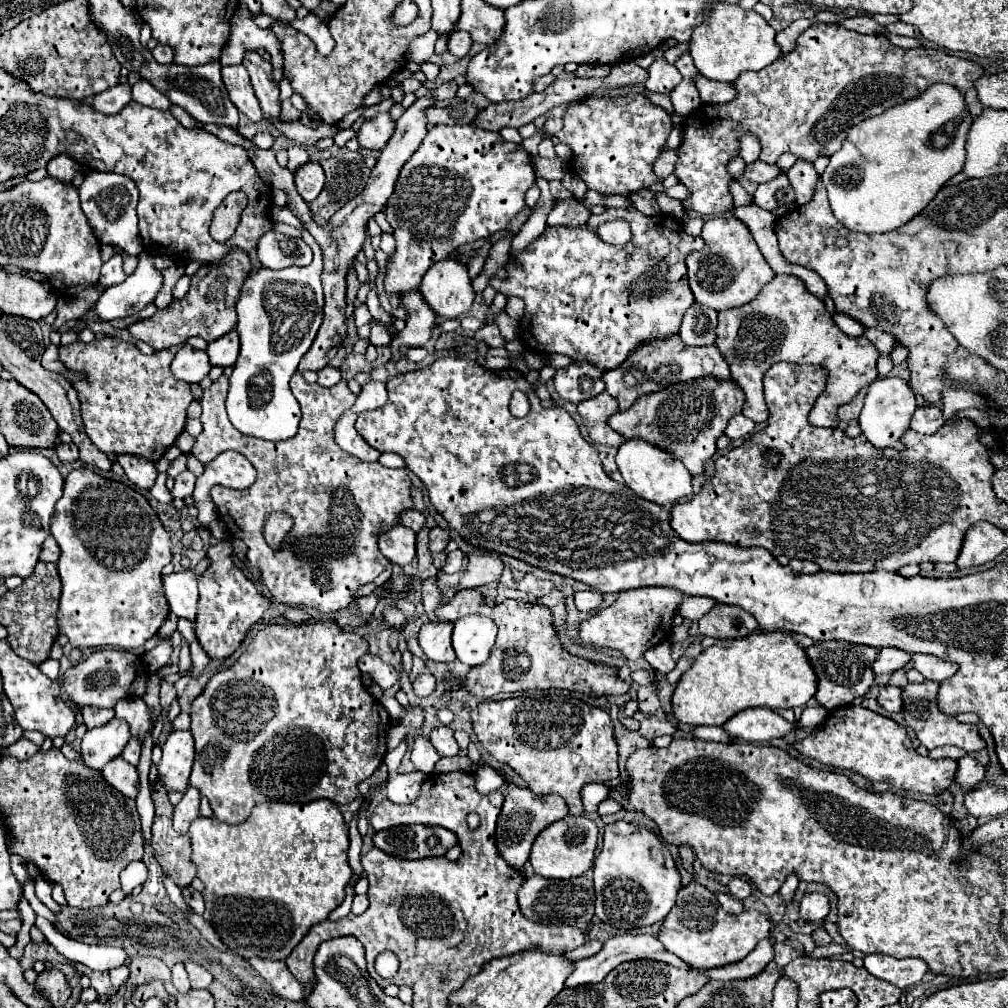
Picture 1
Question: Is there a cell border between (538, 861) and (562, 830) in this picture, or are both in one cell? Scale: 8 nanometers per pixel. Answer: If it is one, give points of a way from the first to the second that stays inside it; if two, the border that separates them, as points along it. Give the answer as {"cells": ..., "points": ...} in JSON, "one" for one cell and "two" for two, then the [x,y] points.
{"cells":"one","points":[[540,861]]}

